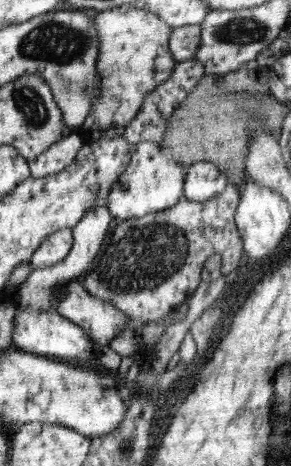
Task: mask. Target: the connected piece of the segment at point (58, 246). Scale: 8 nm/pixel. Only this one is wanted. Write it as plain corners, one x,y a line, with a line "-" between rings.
65,228
56,231
38,247
29,265
33,269
57,266
58,263
63,262
69,256
72,248
73,232
71,229

